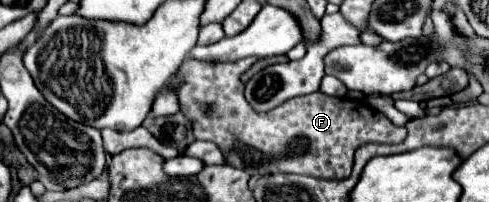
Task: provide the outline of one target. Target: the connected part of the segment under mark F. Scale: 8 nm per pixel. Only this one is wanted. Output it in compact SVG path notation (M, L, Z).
M245 58L229 64L213 64L213 62L199 62L199 60L185 60L179 68L177 76L181 86L177 88L181 112L191 120L193 134L197 140L209 140L221 148L223 154L239 154L241 158L227 158L227 162L235 168L249 172L251 176L267 176L277 172L293 172L293 174L307 174L317 178L347 178L353 168L353 154L361 144L379 142L379 144L399 144L405 140L407 130L395 126L379 114L369 104L365 106L361 100L327 96L323 92L313 92L309 96L299 96L287 100L279 108L269 112L253 112L249 102L245 100L245 84L241 82L241 74L247 72L257 60Z

